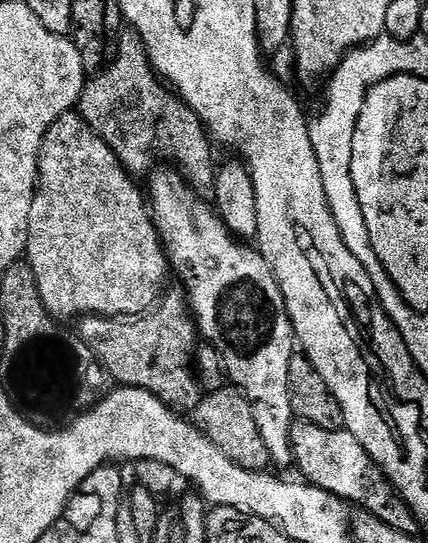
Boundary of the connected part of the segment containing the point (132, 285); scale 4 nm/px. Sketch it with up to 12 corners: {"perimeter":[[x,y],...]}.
{"perimeter":[[80,113],[47,131],[25,251],[55,319],[137,319],[167,257]]}

